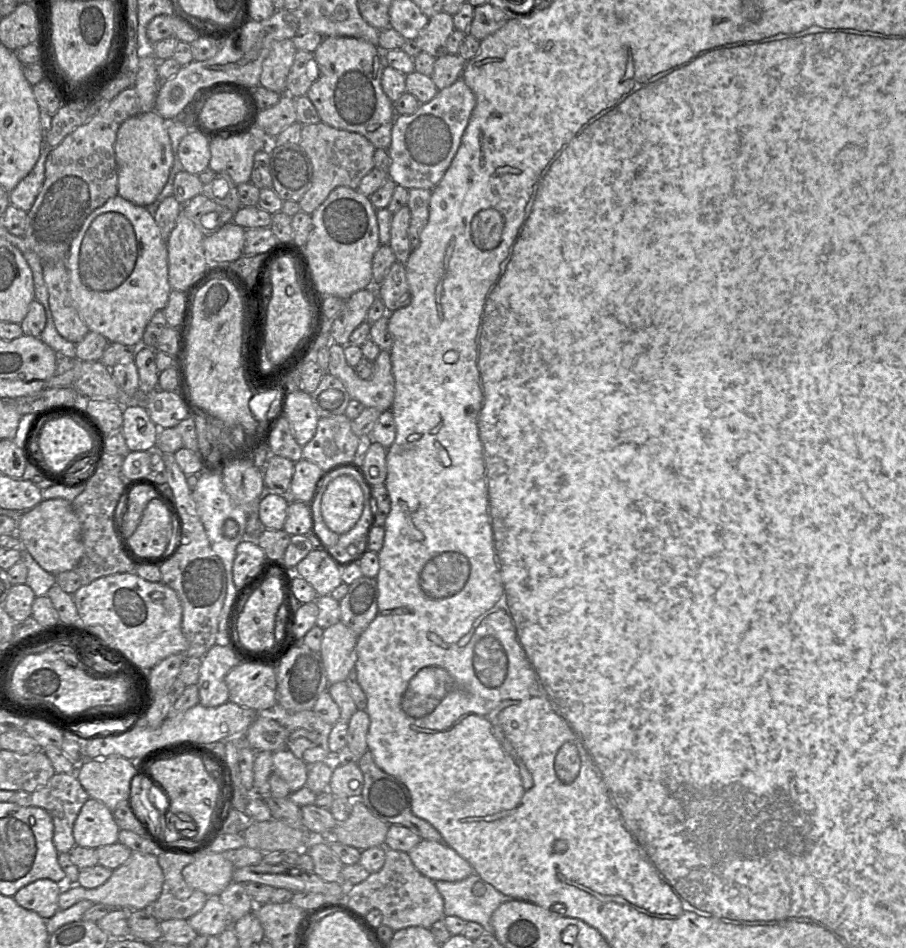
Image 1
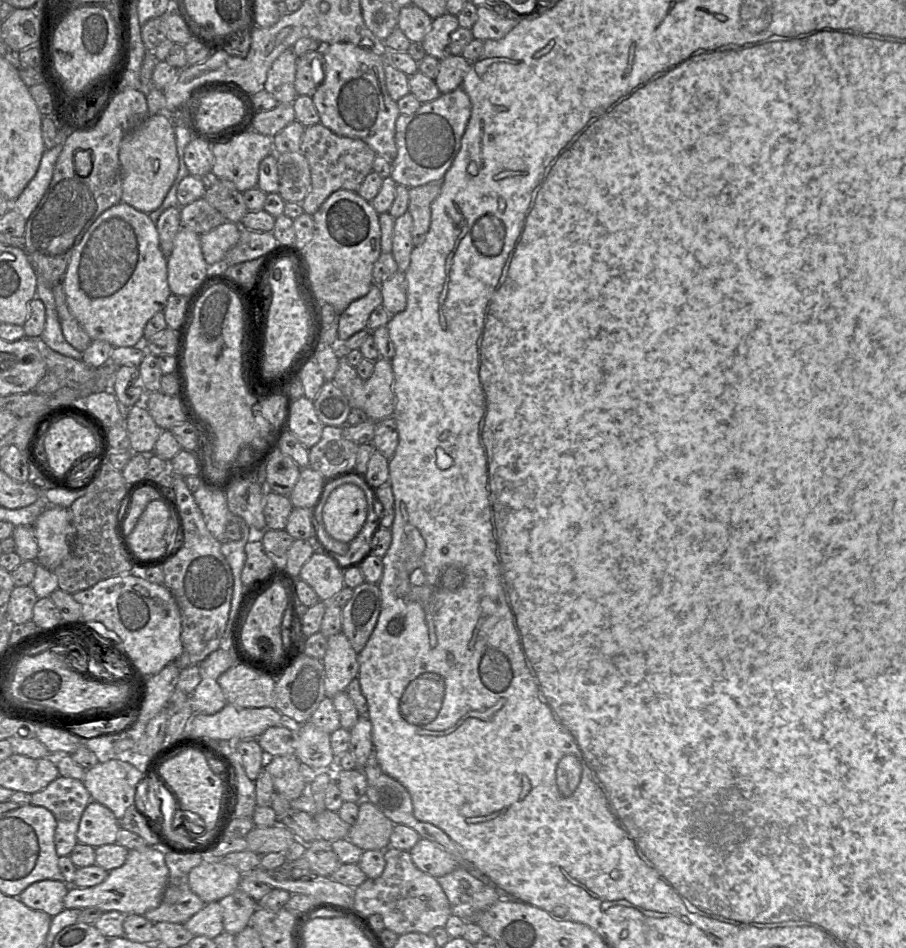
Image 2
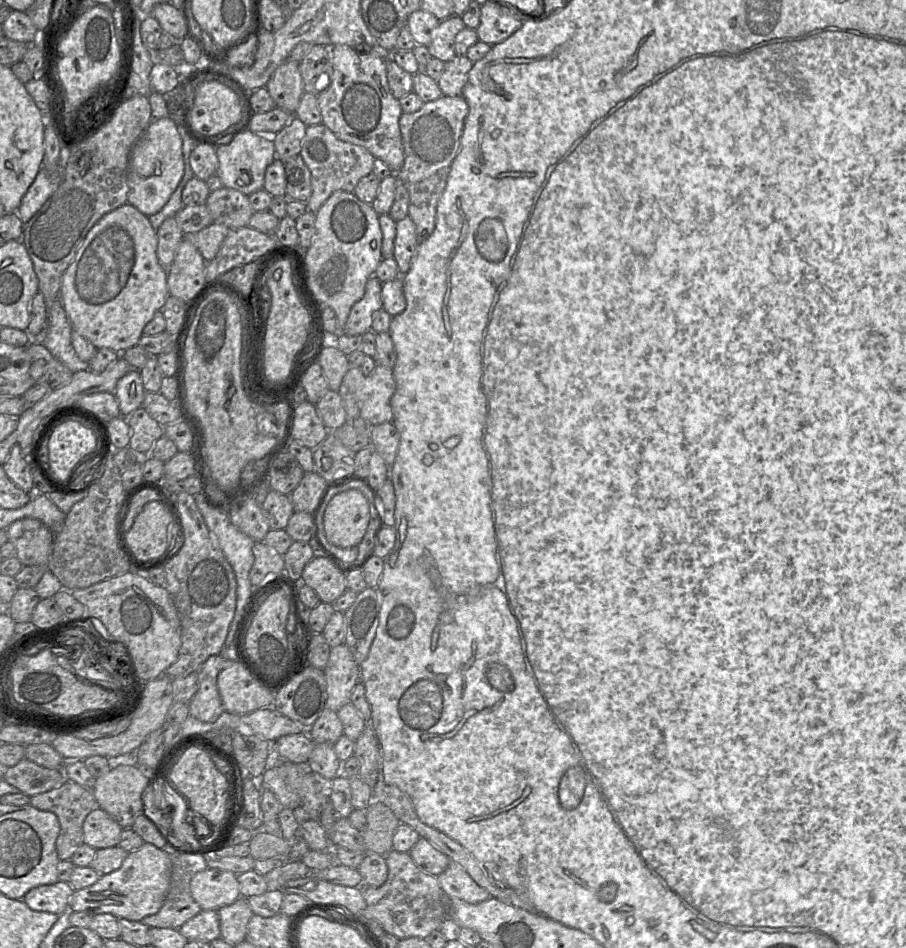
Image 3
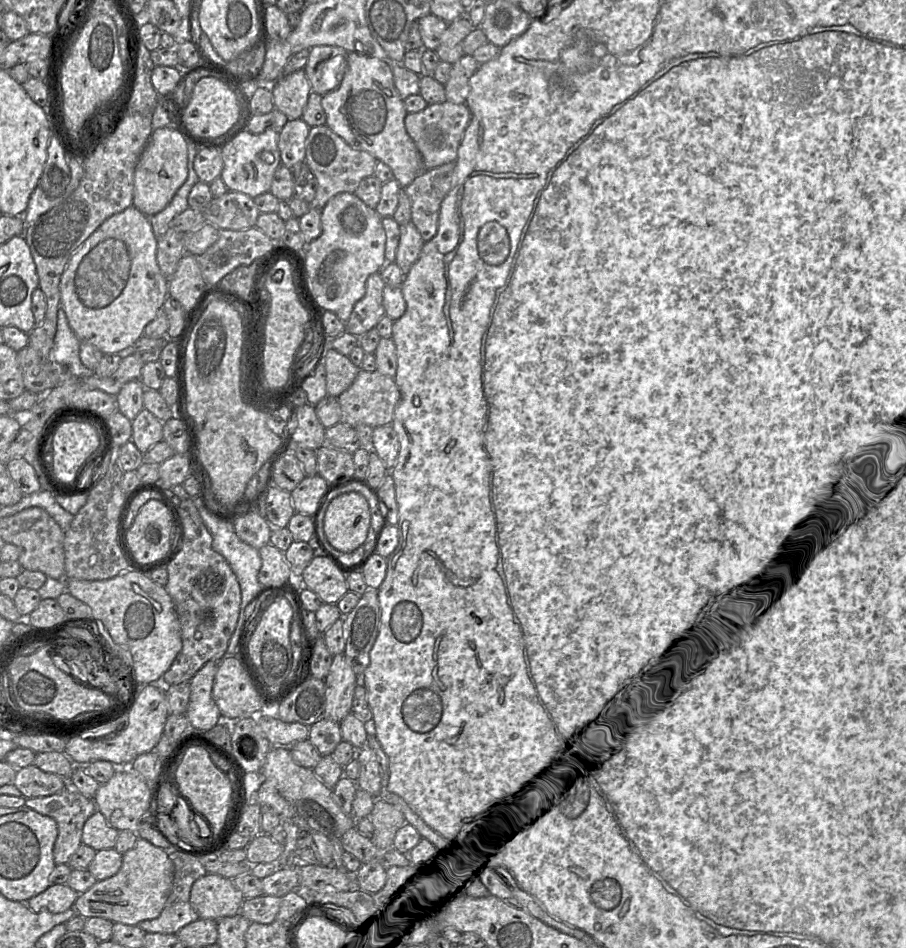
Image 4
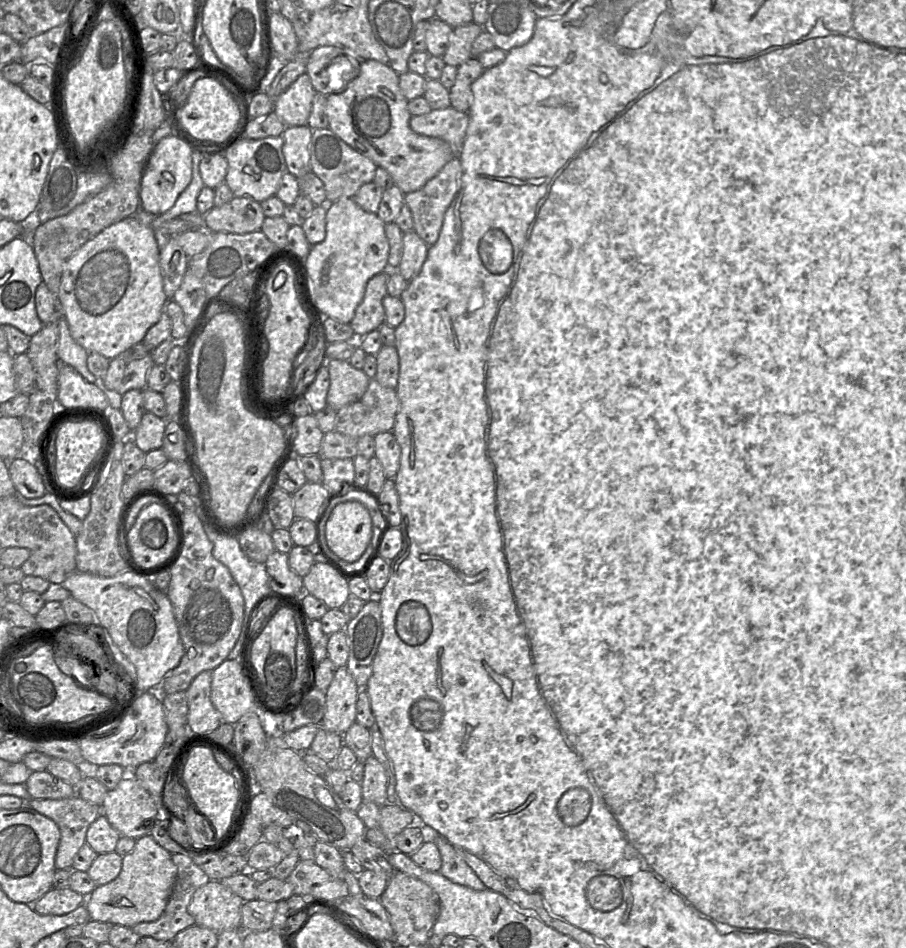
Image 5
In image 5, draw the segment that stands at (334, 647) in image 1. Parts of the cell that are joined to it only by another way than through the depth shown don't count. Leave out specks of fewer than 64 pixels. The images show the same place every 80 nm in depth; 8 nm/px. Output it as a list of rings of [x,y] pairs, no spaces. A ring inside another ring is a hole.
[[[347,667],[337,668],[326,691],[326,705],[321,727],[344,735],[356,722],[356,704],[359,686]]]

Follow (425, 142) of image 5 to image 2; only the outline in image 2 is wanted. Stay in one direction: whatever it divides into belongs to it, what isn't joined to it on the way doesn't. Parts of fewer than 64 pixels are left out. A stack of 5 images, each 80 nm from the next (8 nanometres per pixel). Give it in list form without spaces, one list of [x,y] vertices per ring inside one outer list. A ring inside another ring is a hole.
[[[339,42],[322,47],[324,80],[312,96],[313,103],[323,126],[339,136],[359,139],[368,144],[376,153],[390,162],[397,154],[395,125],[400,111],[397,102],[389,95],[385,82],[385,60],[375,53],[351,43]]]

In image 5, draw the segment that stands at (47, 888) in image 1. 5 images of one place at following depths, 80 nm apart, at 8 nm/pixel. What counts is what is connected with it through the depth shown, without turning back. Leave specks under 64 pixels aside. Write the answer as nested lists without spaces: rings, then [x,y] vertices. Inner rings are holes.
[[[70,887],[52,888],[35,902],[33,909],[40,915],[65,915],[85,901],[86,897]]]

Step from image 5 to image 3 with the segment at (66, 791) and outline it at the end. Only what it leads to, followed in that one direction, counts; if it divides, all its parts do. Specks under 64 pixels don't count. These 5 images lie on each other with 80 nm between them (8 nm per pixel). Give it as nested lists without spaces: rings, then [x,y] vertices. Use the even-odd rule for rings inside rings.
[[[23,758],[16,765],[8,767],[3,780],[31,797],[60,787],[67,779],[63,769],[45,768]]]

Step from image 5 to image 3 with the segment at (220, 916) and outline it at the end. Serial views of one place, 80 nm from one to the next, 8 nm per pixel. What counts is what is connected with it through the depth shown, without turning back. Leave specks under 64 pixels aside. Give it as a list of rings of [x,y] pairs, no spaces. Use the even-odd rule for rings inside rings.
[[[207,867],[190,882],[191,895],[202,910],[219,910],[241,897],[238,876],[233,872]]]

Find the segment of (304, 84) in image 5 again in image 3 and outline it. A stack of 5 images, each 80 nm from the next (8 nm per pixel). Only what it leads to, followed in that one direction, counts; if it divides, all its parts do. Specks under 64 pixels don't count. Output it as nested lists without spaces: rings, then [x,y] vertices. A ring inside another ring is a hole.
[[[287,59],[271,75],[265,88],[279,107],[294,114],[304,93],[303,79],[298,61]]]

